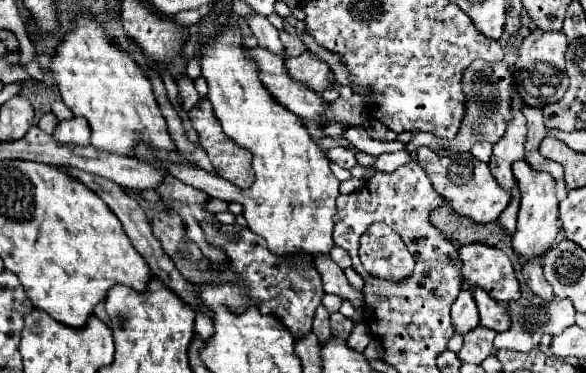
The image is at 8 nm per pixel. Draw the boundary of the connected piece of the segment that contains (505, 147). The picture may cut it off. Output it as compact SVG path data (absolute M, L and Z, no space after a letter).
M515 93L513 119L507 125L507 135L503 137L503 141L493 145L493 157L489 161L491 175L509 195L513 193L513 187L515 187L515 177L511 173L511 165L515 161L523 161L523 157L525 157L523 143L525 143L527 127L525 127L525 117L521 113L521 107L523 107L523 101Z

